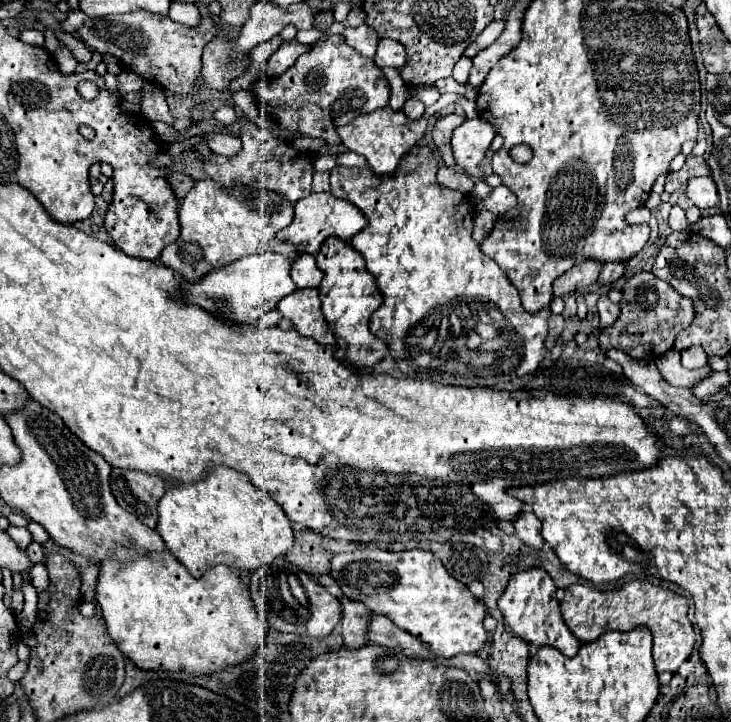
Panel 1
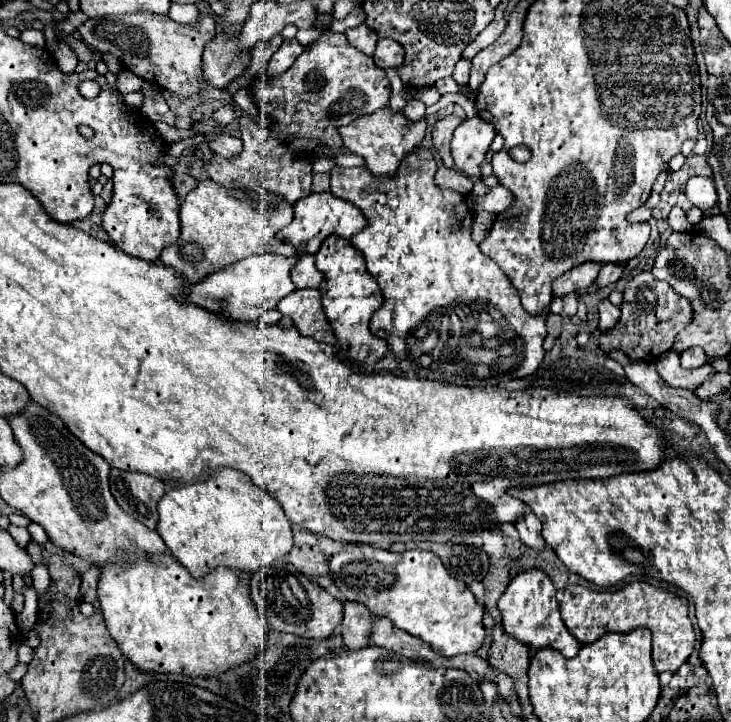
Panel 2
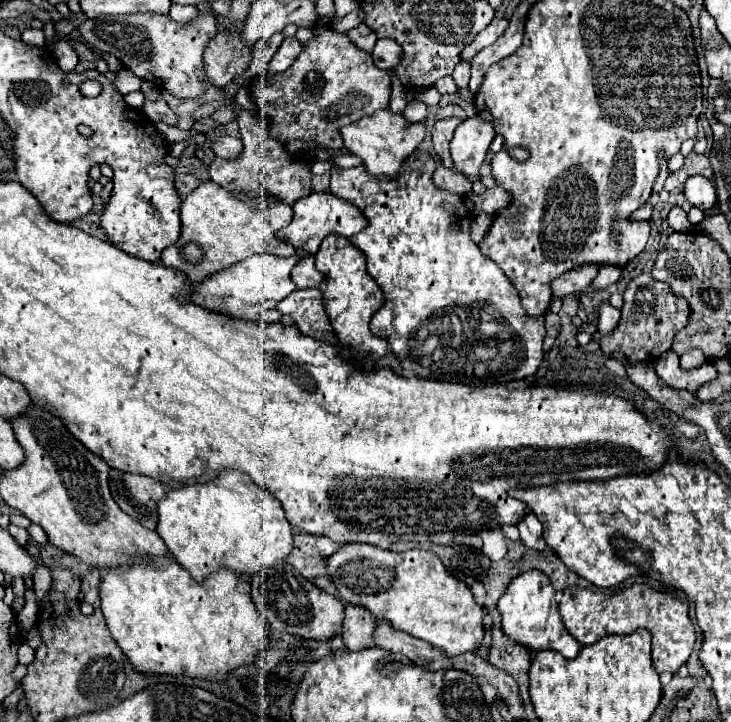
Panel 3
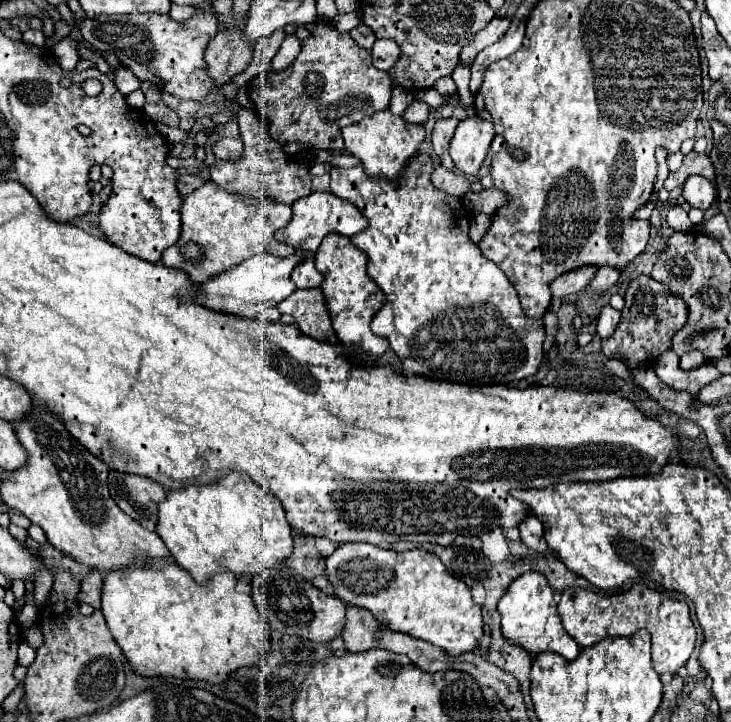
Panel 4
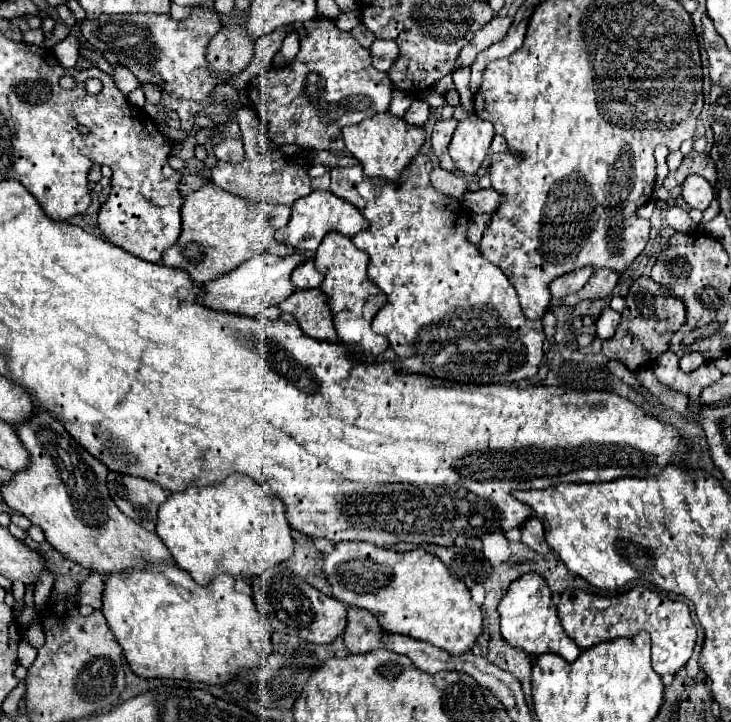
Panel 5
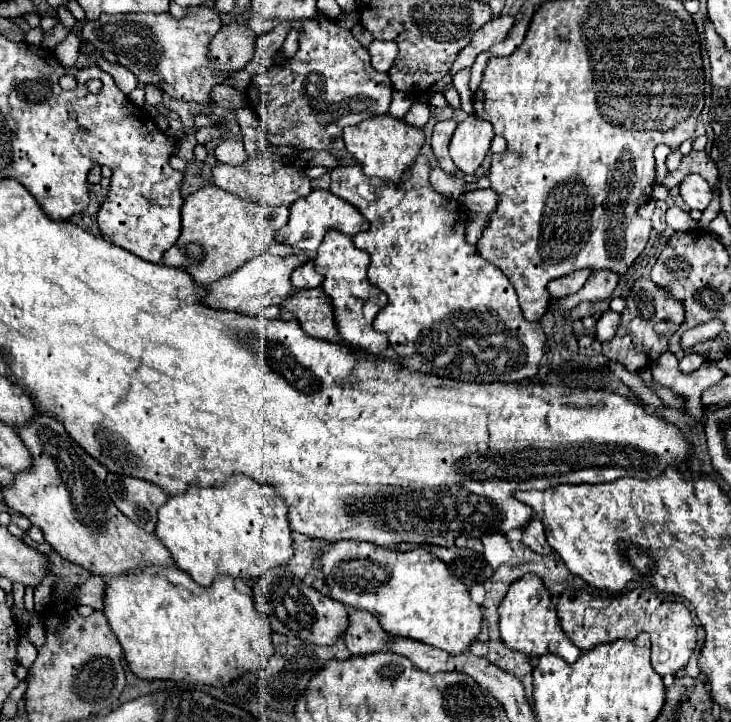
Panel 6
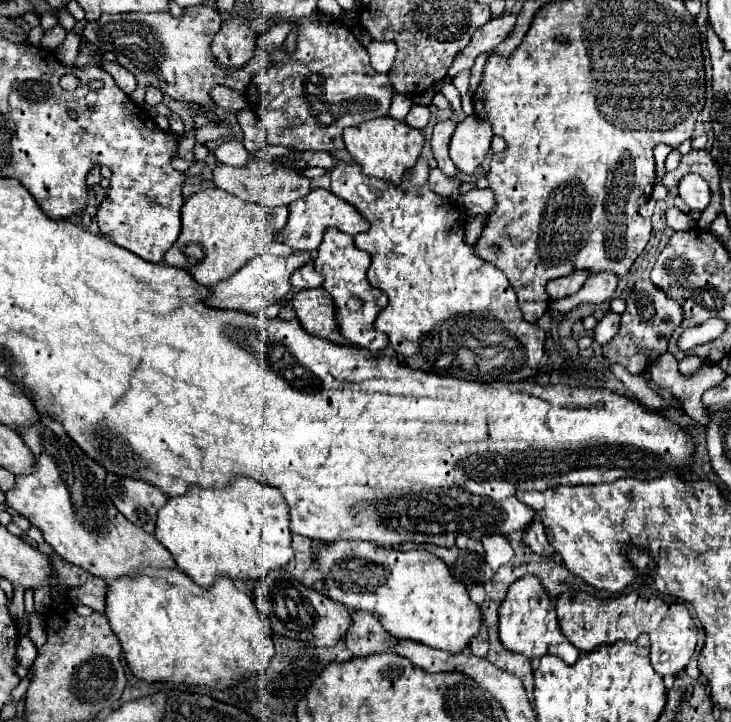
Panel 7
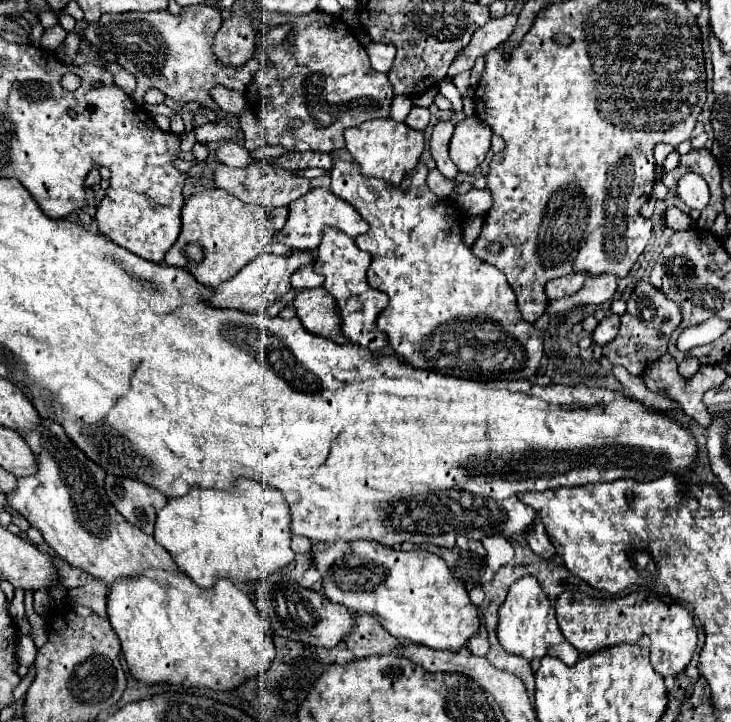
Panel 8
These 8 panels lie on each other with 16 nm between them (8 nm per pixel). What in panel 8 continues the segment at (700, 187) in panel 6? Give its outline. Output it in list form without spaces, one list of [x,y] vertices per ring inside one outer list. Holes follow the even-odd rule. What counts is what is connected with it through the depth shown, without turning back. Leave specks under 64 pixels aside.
[[[690,172],[678,184],[678,198],[692,210],[704,210],[710,200],[710,190],[708,190],[706,180]]]

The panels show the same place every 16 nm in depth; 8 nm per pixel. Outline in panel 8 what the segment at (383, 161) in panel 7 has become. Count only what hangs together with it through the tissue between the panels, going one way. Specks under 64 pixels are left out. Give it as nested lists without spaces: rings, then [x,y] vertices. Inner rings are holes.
[[[392,118],[368,120],[360,126],[346,128],[344,140],[346,140],[346,150],[360,164],[364,176],[376,176],[394,186],[400,184],[404,174],[416,166],[424,148],[424,134],[420,130],[408,128],[404,122],[396,122]]]

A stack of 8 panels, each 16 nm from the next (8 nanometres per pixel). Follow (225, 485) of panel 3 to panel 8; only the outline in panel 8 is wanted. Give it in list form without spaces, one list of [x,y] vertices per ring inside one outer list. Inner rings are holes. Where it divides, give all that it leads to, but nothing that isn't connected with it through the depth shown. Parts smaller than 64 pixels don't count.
[[[238,478],[228,490],[196,486],[186,496],[170,498],[158,512],[154,538],[172,554],[178,570],[202,588],[212,588],[216,576],[234,582],[264,580],[294,558],[286,500],[276,488],[250,478]]]

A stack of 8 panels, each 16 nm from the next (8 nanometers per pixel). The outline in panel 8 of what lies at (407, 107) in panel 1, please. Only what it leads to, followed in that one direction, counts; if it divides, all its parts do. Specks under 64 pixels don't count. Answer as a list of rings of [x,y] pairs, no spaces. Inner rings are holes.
[[[412,106],[408,118],[406,118],[406,124],[414,130],[424,130],[428,126],[428,120],[430,120],[430,110],[428,108],[422,108],[422,106]]]

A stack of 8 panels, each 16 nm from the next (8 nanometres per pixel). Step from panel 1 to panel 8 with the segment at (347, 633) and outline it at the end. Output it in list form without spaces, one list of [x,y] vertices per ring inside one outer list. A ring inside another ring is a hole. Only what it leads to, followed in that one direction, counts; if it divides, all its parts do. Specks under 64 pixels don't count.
[[[358,612],[352,616],[354,616],[356,624],[352,626],[352,630],[346,638],[346,646],[356,654],[354,658],[390,654],[400,644],[398,638],[384,632],[384,628],[380,626],[380,622],[374,616],[370,616],[366,612]]]

